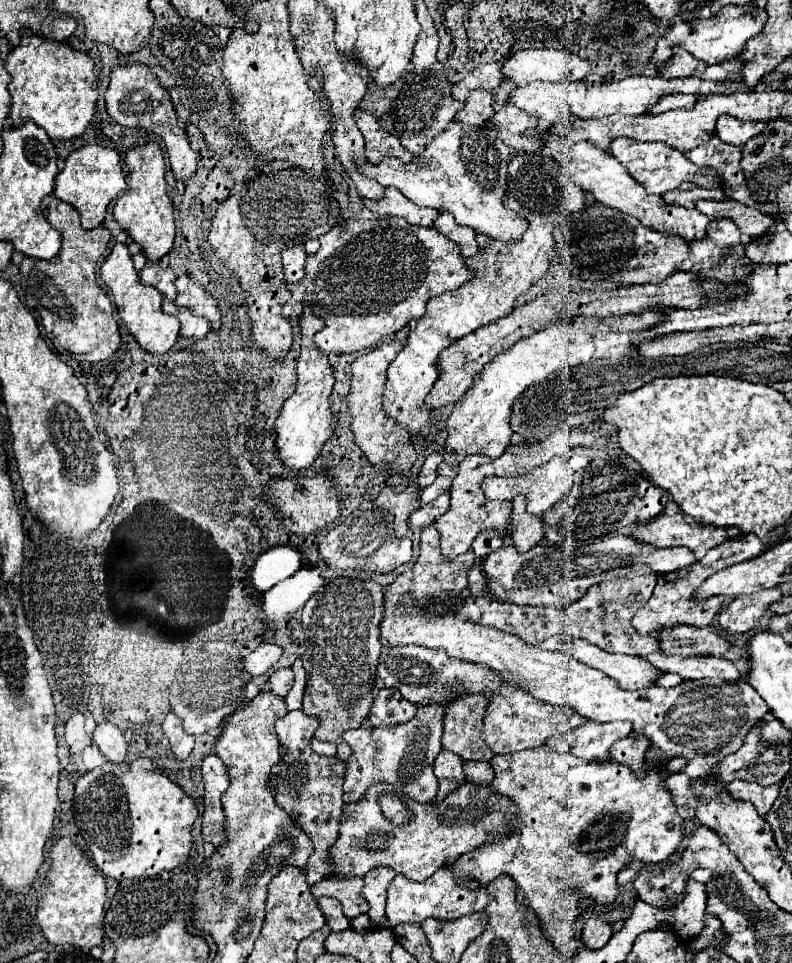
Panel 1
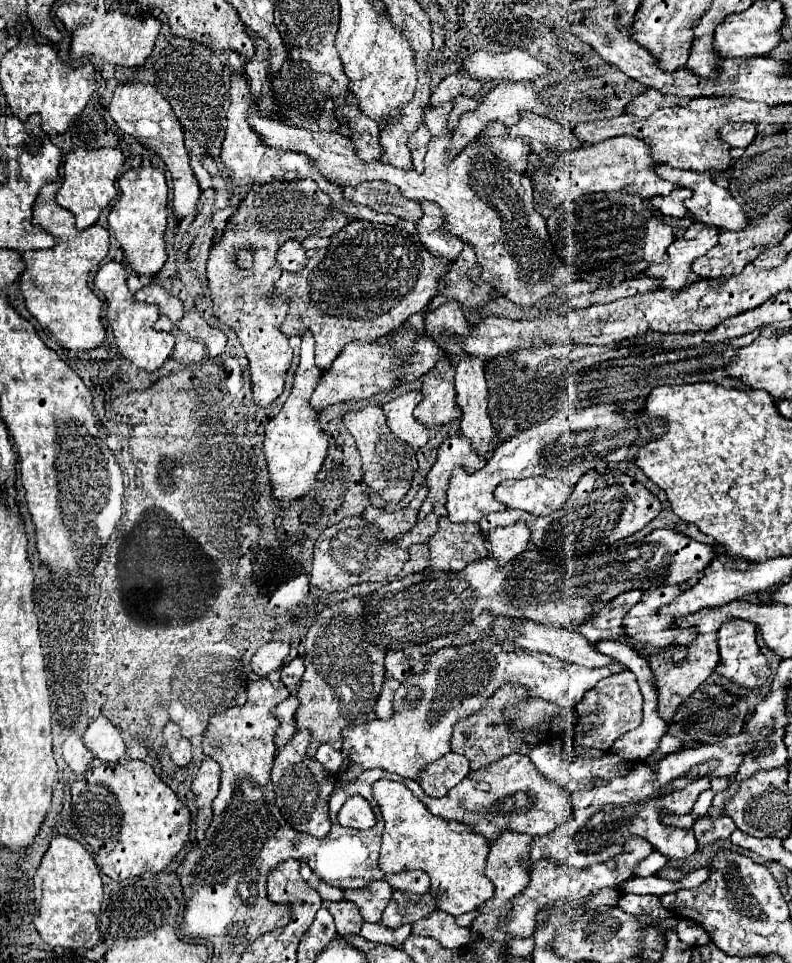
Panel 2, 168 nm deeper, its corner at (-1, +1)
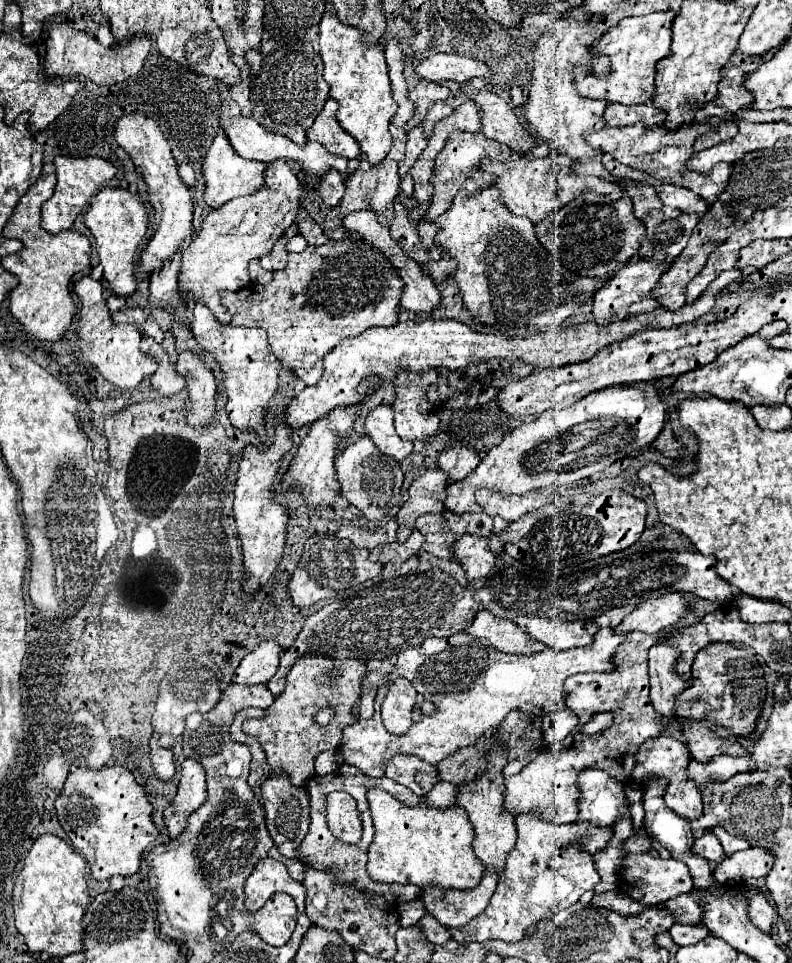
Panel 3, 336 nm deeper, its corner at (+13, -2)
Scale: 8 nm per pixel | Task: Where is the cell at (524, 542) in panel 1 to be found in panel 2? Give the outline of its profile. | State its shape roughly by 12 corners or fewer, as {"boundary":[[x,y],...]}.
{"boundary":[[528,526],[492,528],[490,556],[504,566],[526,550]]}

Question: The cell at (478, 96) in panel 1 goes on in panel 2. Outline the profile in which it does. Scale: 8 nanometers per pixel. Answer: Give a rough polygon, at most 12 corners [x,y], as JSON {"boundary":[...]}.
{"boundary":[[458,96],[452,104],[448,130],[456,128],[458,118],[478,106],[476,98]]}

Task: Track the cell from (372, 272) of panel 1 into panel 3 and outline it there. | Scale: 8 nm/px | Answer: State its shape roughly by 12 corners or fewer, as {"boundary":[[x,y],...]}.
{"boundary":[[366,239],[288,253],[224,293],[306,385],[346,337],[398,323],[404,281]]}

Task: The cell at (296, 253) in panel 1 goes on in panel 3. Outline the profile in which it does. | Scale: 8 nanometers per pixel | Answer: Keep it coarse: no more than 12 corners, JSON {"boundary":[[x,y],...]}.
{"boundary":[[292,225],[274,245],[260,257],[260,265],[268,271],[286,267],[286,243],[296,235]]}

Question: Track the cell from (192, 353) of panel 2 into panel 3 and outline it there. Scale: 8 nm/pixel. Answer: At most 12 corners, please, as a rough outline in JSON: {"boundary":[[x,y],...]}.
{"boundary":[[162,353],[152,387],[168,397],[186,387],[170,357]]}

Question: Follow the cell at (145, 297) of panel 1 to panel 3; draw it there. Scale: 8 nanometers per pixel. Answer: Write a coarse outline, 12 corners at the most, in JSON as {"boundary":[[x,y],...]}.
{"boundary":[[90,275],[76,333],[88,363],[112,385],[134,389],[156,371],[140,331],[114,323],[104,287]]}

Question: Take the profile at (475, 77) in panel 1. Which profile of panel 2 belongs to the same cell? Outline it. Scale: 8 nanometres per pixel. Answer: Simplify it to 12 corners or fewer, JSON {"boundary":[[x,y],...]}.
{"boundary":[[454,72],[432,88],[436,108],[456,96],[480,94],[482,82]]}

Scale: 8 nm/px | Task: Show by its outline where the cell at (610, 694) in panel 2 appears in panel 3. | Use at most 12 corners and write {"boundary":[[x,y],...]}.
{"boundary":[[612,711],[596,713],[582,725],[584,735],[596,735],[614,721]]}

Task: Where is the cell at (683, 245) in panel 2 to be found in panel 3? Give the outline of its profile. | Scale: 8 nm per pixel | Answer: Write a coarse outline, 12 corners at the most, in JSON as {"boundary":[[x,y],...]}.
{"boundary":[[632,259],[594,295],[598,323],[650,313],[674,261]]}

